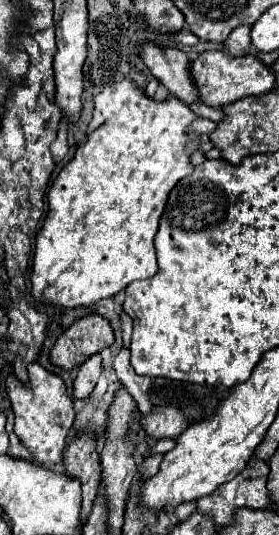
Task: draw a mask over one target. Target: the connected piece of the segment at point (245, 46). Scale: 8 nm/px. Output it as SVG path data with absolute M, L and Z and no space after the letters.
M240 25L234 29L226 41L226 49L230 55L246 55L252 51L252 41L250 41L250 27Z

